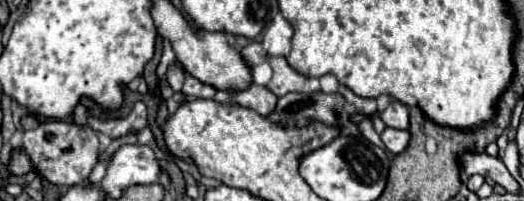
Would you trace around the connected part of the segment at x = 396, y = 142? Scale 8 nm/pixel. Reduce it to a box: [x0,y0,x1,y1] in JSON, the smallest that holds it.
[381,128,409,154]

